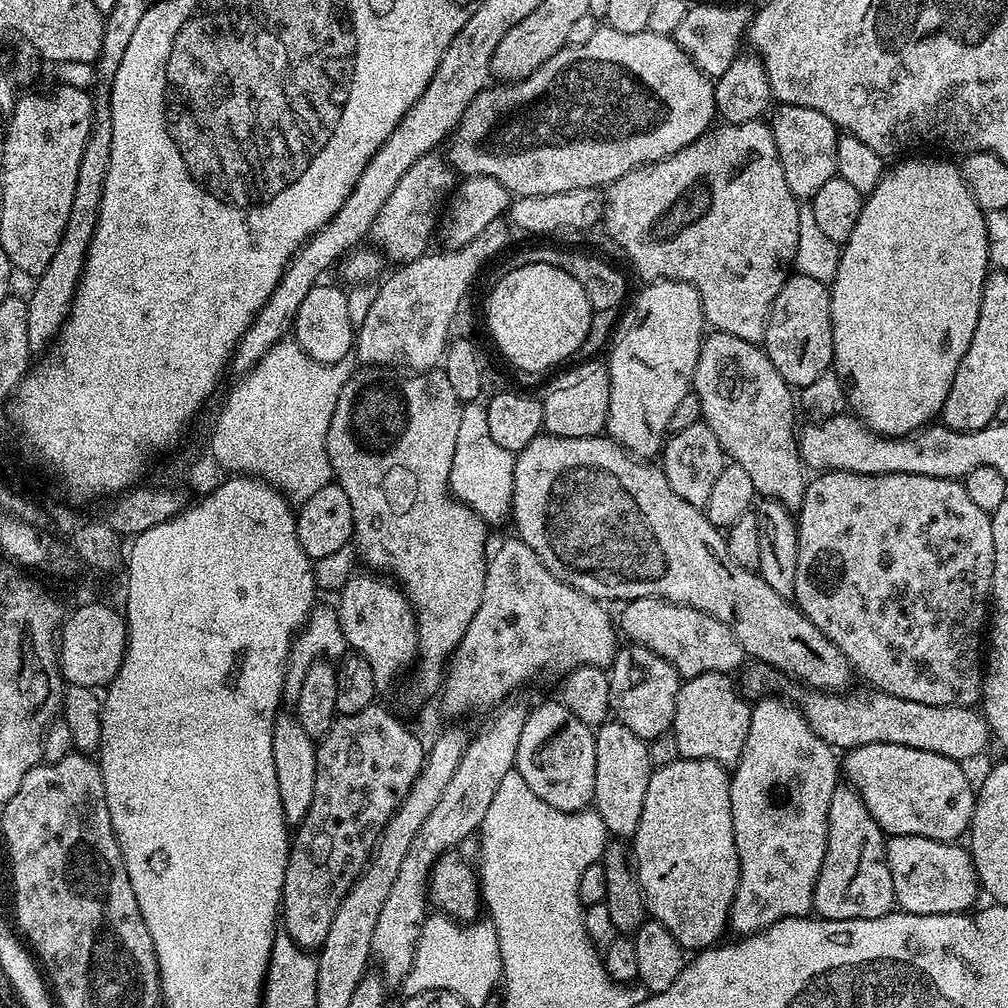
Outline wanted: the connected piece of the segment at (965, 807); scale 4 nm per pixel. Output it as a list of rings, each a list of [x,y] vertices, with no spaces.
[[[897,744],[858,746],[842,756],[843,779],[855,788],[874,822],[888,836],[959,841],[969,831],[976,805],[974,784],[960,768],[959,760]]]

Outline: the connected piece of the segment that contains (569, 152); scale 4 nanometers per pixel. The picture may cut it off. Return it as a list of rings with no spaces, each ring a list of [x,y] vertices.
[[[607,26],[597,27],[590,42],[582,42],[565,46],[554,58],[547,60],[538,70],[534,70],[525,80],[515,82],[496,82],[486,86],[476,95],[474,102],[466,110],[466,114],[460,119],[460,124],[447,141],[446,159],[453,169],[461,177],[489,176],[498,182],[502,182],[504,189],[513,197],[518,196],[549,196],[550,194],[562,194],[579,188],[595,188],[612,184],[618,178],[625,176],[630,170],[640,167],[641,164],[653,164],[672,156],[678,150],[690,146],[699,136],[713,127],[717,119],[715,106],[715,83],[696,68],[696,63],[676,45],[671,35],[654,33],[651,31],[638,34],[622,34],[622,30],[614,30]]]

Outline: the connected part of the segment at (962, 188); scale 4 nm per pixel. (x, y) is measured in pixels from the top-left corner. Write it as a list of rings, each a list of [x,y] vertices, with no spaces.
[[[904,160],[897,168],[889,167],[886,174],[880,177],[875,190],[867,193],[862,214],[858,214],[858,222],[854,225],[854,234],[850,234],[850,238],[840,249],[838,274],[832,279],[830,285],[834,371],[844,381],[851,411],[864,421],[867,428],[877,432],[879,436],[889,438],[908,436],[941,415],[958,366],[974,338],[974,330],[978,326],[984,279],[988,277],[989,271],[985,211],[978,206],[978,202],[970,194],[963,176],[960,175],[959,167],[955,163],[947,164],[944,160]]]

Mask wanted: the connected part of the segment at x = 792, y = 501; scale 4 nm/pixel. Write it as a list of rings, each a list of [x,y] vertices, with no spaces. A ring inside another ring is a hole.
[[[713,331],[705,335],[704,345],[700,347],[698,366],[692,375],[691,391],[700,403],[703,423],[708,424],[710,430],[714,430],[714,438],[718,438],[725,457],[731,463],[742,466],[746,474],[750,474],[750,482],[754,482],[757,494],[769,500],[776,500],[789,510],[800,509],[806,483],[806,465],[800,456],[798,443],[797,405],[794,403],[793,389],[782,378],[782,374],[774,370],[763,347],[746,342],[742,338],[734,338],[734,334],[725,332]]]

